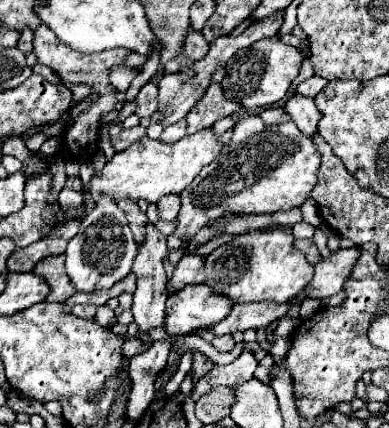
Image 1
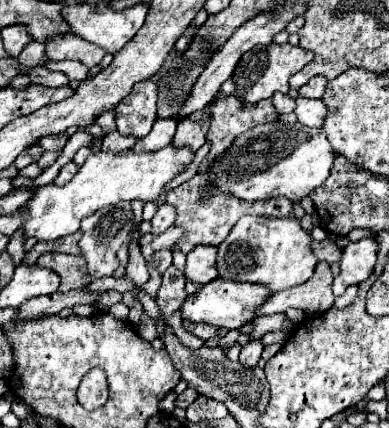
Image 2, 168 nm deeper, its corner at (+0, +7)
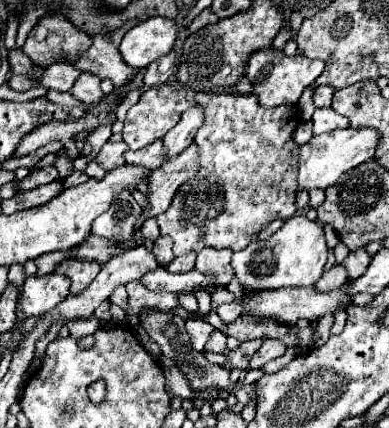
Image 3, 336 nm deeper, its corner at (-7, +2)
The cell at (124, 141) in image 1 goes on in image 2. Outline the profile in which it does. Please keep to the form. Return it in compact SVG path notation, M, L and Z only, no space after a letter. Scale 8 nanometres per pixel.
M110 132L110 134L102 140L102 150L104 150L104 152L118 154L118 152L130 150L134 144L136 144L136 138L134 138L134 136L122 136L120 132Z

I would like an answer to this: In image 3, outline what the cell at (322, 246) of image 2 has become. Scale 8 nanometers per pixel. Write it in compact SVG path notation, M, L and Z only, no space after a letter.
M357 249L357 251L351 251L341 265L347 269L349 279L355 279L355 277L363 275L363 271L369 265L369 261L371 261L371 255L365 249Z

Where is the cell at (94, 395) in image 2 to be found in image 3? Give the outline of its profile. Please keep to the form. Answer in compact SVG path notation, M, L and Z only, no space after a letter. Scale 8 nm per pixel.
M97 379L95 383L91 383L91 385L89 385L87 393L89 393L89 399L91 399L91 403L95 403L95 405L103 403L103 401L105 401L105 395L107 395L105 381L103 381L103 379Z

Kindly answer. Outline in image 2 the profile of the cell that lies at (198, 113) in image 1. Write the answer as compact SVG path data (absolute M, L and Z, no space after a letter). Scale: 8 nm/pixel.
M200 110L178 122L178 130L174 134L172 146L174 148L186 146L192 148L192 152L196 152L206 142L206 132L208 132L208 116Z

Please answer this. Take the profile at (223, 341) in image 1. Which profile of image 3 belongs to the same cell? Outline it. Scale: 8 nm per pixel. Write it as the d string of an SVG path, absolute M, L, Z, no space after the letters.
M187 319L187 333L191 337L191 347L195 351L203 351L207 339L211 337L211 333L215 331L213 325L209 325L203 319Z

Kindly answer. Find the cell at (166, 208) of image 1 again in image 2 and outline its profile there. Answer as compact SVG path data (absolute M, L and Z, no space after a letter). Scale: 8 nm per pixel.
M162 204L160 208L158 208L158 212L156 212L156 216L150 220L152 222L152 234L160 234L160 232L164 232L166 228L170 228L172 226L172 222L176 220L176 208L174 206L170 206L170 204Z

